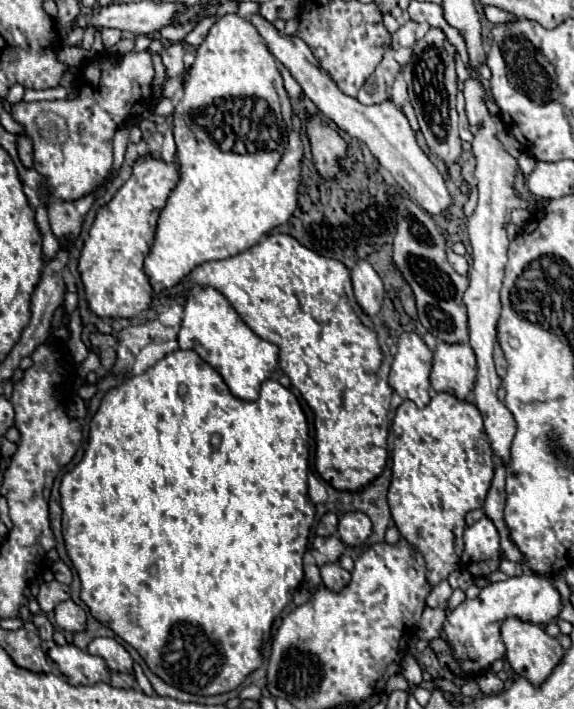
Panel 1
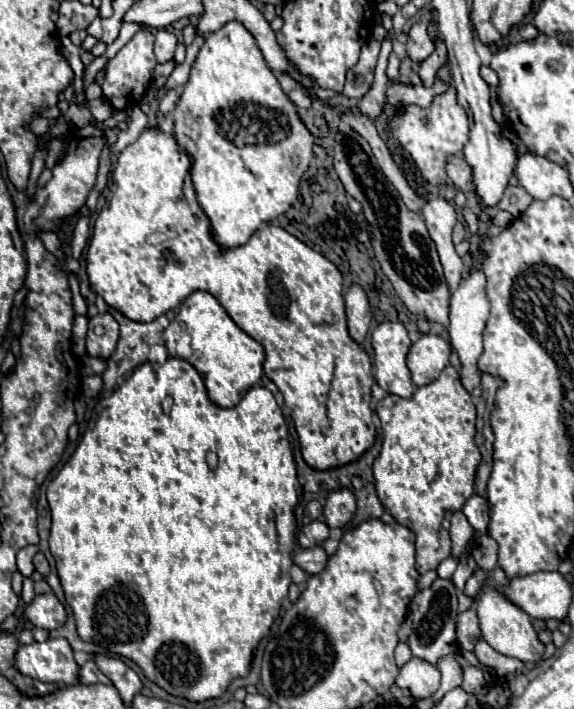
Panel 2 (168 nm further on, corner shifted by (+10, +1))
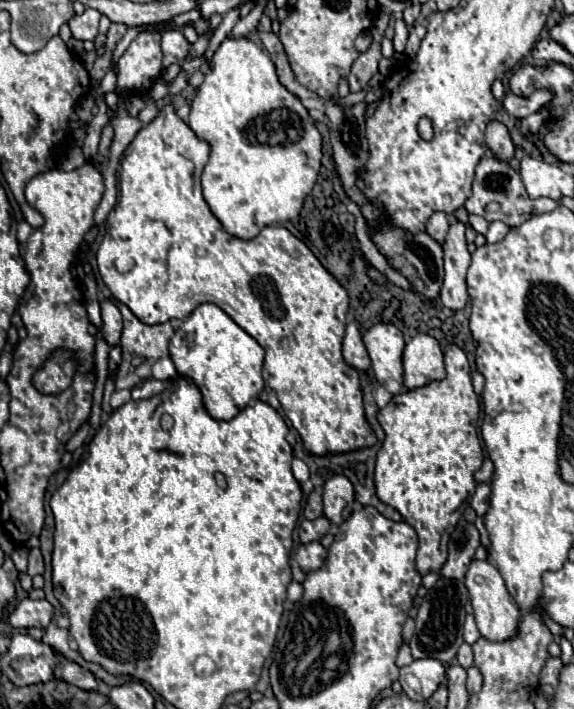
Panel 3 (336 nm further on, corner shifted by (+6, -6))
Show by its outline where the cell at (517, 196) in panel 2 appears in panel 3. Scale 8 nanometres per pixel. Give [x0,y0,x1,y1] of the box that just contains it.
[466,152,558,226]

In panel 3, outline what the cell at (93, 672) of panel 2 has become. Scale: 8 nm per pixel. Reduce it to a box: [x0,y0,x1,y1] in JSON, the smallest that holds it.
[54,660,96,690]

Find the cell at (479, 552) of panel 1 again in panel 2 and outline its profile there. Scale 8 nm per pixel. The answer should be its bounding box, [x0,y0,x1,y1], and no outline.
[462,495,488,537]

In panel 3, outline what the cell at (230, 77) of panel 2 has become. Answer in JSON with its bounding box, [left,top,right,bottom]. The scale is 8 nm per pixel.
[188,38,322,240]

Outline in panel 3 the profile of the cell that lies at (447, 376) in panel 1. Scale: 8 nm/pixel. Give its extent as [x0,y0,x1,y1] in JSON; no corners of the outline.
[404,334,446,390]

